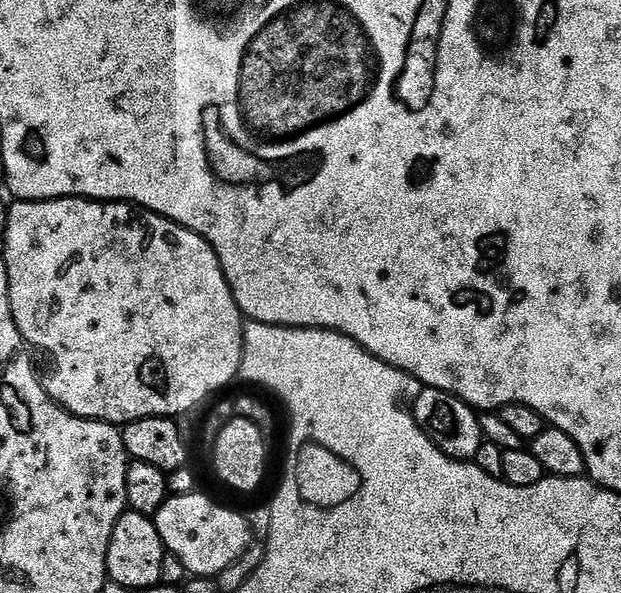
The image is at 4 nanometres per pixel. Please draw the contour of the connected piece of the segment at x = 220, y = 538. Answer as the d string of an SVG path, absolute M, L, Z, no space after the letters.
M199 490L169 495L155 509L154 519L165 549L177 556L185 573L191 575L216 576L226 571L252 540L252 528L242 513L203 496Z

